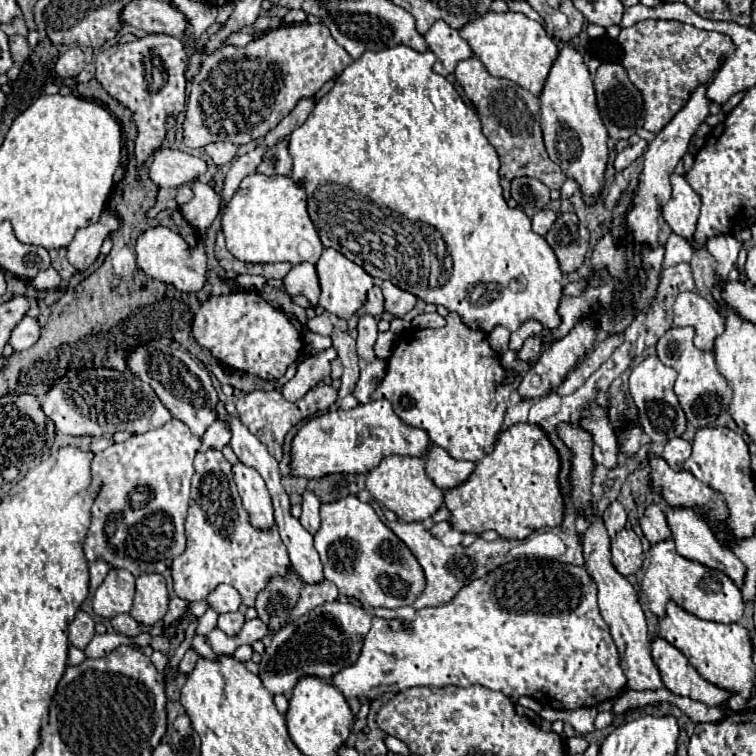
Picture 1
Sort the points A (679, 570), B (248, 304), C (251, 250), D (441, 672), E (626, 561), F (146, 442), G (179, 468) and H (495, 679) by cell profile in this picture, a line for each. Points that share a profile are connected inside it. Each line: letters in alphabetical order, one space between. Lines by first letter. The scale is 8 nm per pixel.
A
B
C
D H
E
F G

